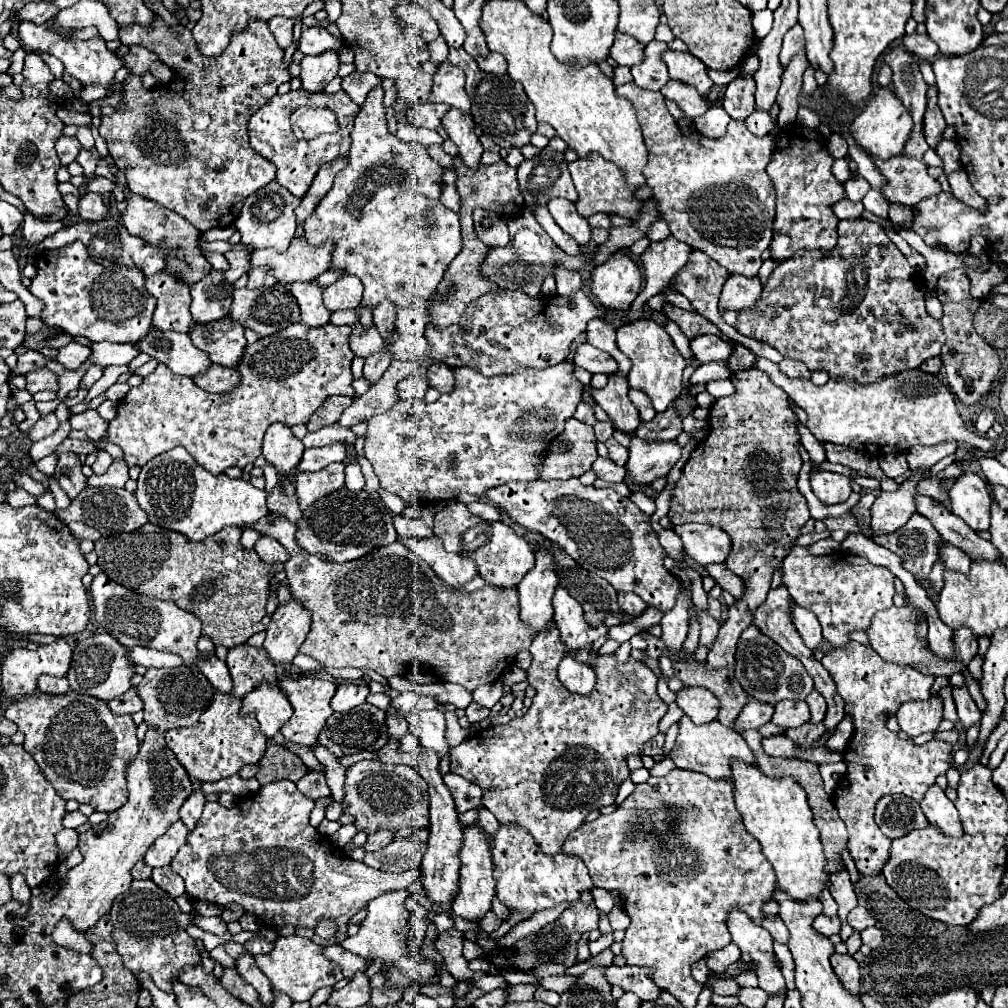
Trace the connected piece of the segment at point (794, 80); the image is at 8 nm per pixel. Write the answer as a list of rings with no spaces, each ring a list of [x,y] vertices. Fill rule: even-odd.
[[[798,51],[784,69],[782,85],[780,85],[778,99],[776,99],[776,103],[780,105],[778,127],[786,127],[796,119],[798,95],[800,95],[800,89],[802,89],[802,75],[804,75],[806,67],[808,67],[808,59],[806,59],[804,51]]]

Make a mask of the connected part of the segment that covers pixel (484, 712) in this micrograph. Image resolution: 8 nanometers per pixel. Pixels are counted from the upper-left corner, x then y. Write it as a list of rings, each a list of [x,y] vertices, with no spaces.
[[[470,703],[468,705],[468,709],[466,709],[466,717],[470,719],[470,723],[478,723],[478,721],[482,721],[482,719],[486,719],[486,717],[490,717],[490,709],[486,709],[486,707],[482,707],[482,705],[478,705],[478,703]]]

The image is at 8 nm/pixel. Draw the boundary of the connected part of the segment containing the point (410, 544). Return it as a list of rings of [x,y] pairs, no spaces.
[[[436,535],[430,539],[416,539],[416,537],[402,539],[400,537],[398,541],[402,541],[412,553],[422,557],[434,569],[434,573],[450,587],[460,587],[476,575],[476,563],[472,563],[472,559],[468,557],[460,557],[458,553],[444,551]]]

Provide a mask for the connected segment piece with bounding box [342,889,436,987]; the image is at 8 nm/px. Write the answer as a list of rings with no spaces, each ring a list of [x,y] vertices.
[[[404,889],[404,891],[388,891],[388,893],[372,899],[368,903],[368,915],[362,921],[360,931],[354,937],[348,937],[342,945],[346,951],[350,951],[354,955],[370,955],[374,959],[382,959],[384,961],[382,975],[388,977],[386,985],[392,985],[392,987],[410,987],[410,985],[424,987],[430,981],[430,977],[434,977],[434,973],[436,973],[436,969],[432,967],[432,963],[428,959],[414,957],[410,953],[410,949],[402,943],[400,931],[408,927],[408,919],[410,919],[410,911],[404,905],[408,895],[410,895],[408,889]]]

